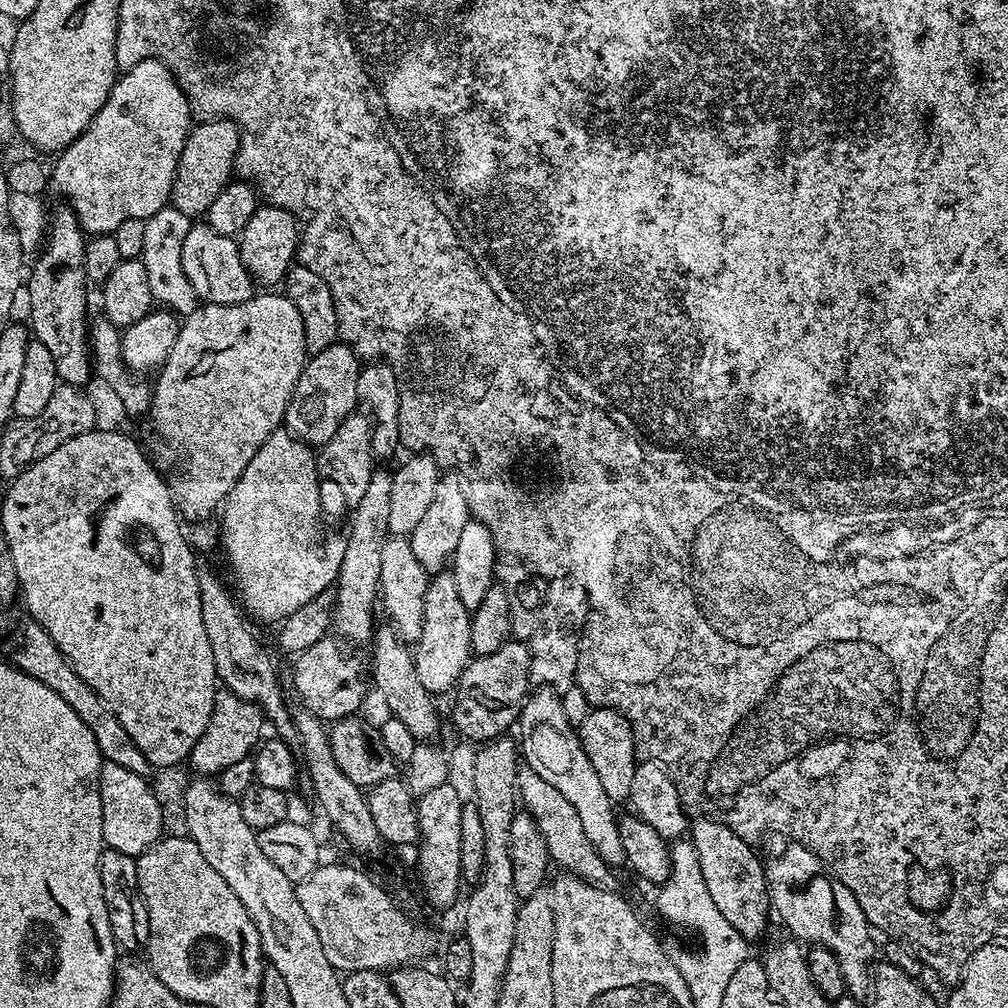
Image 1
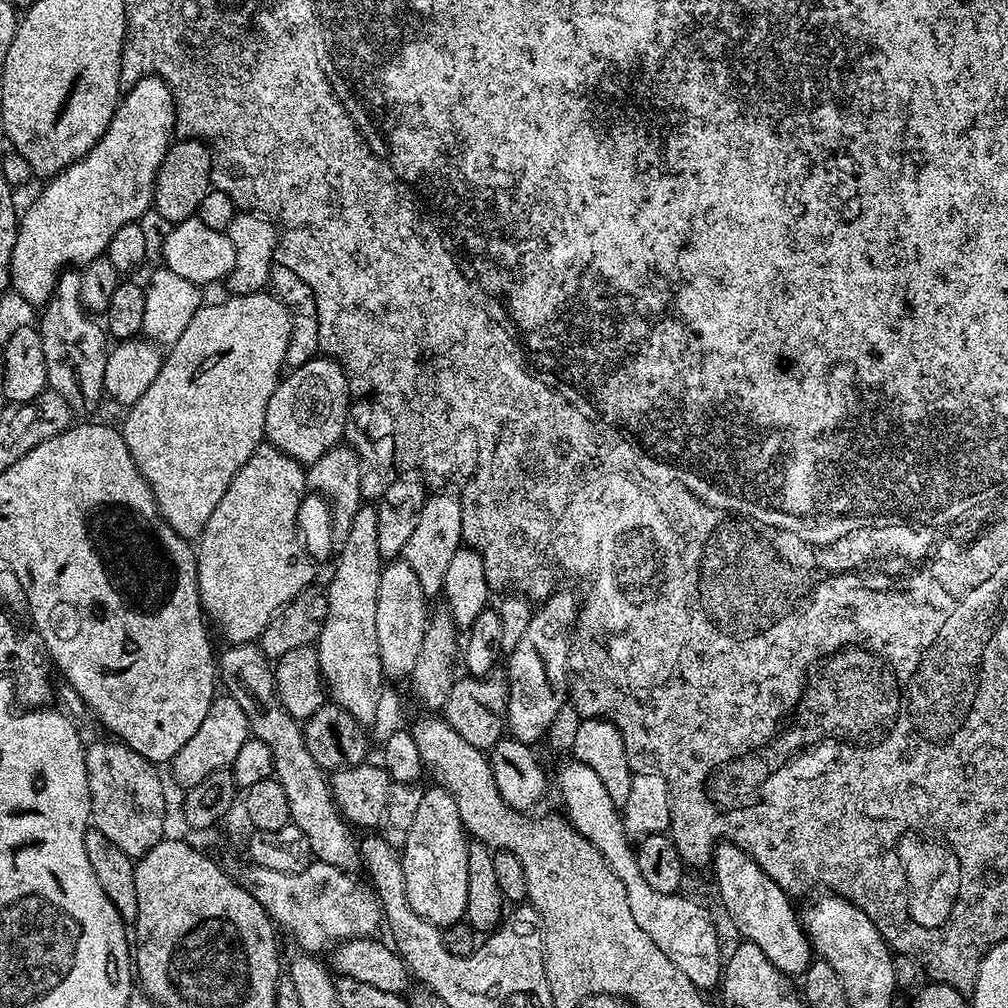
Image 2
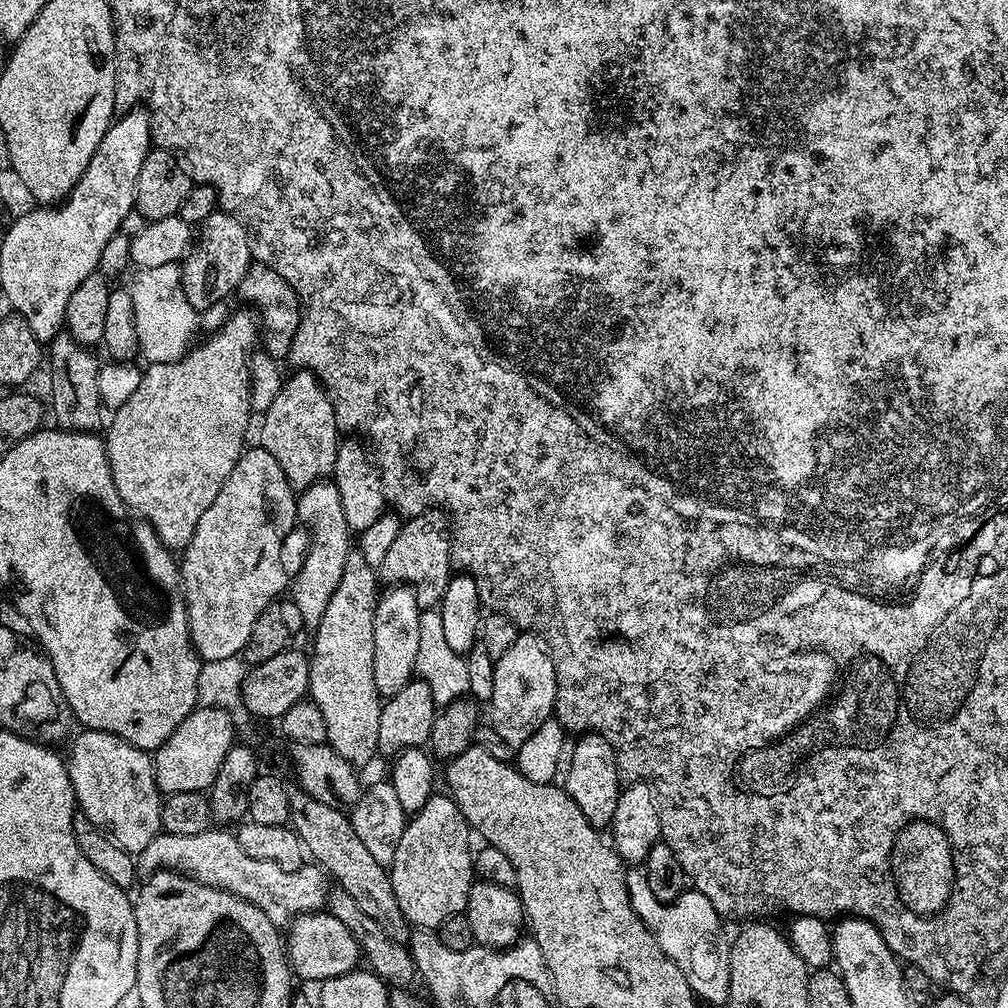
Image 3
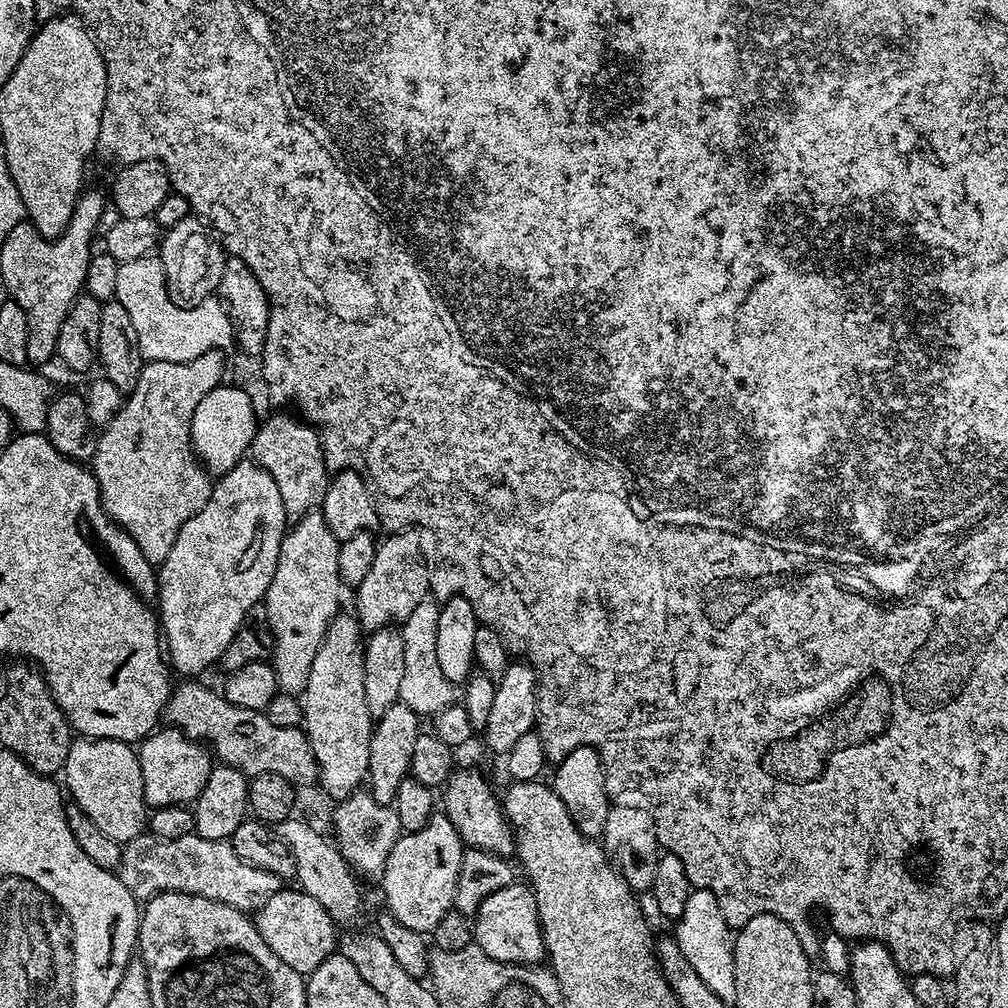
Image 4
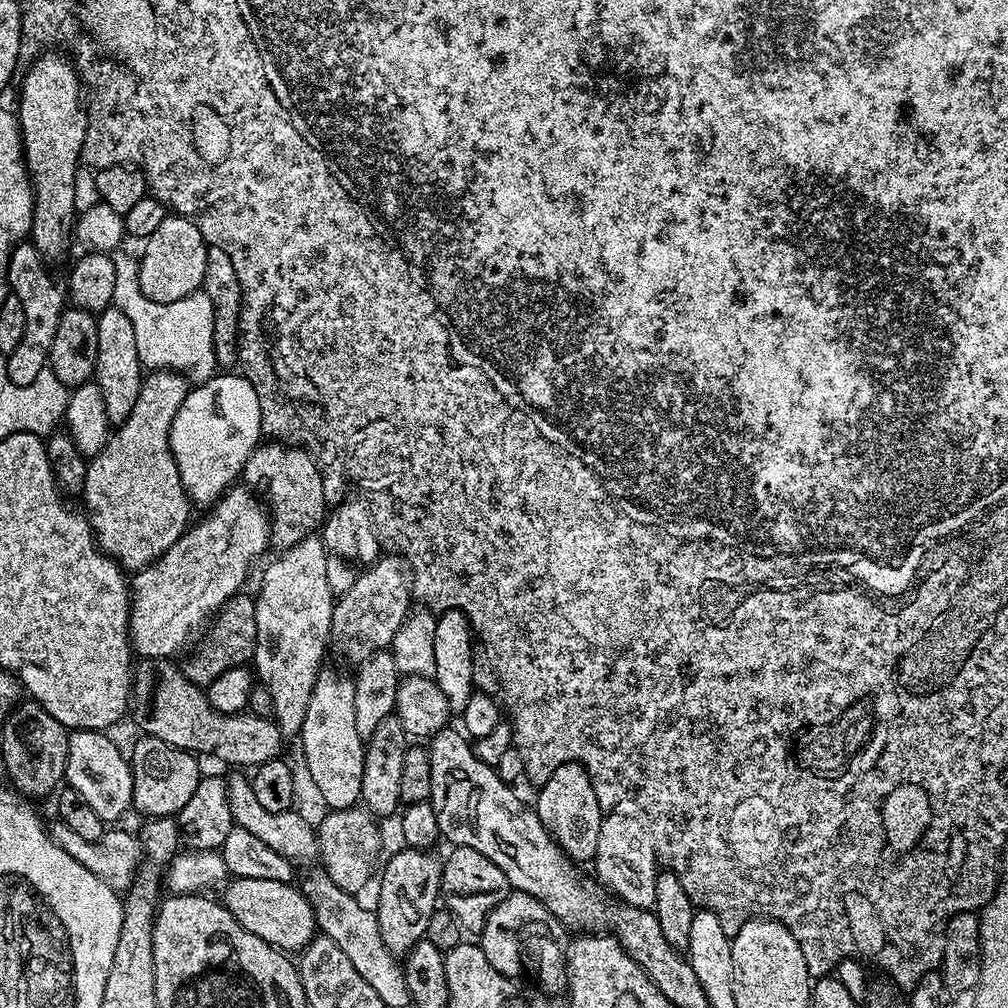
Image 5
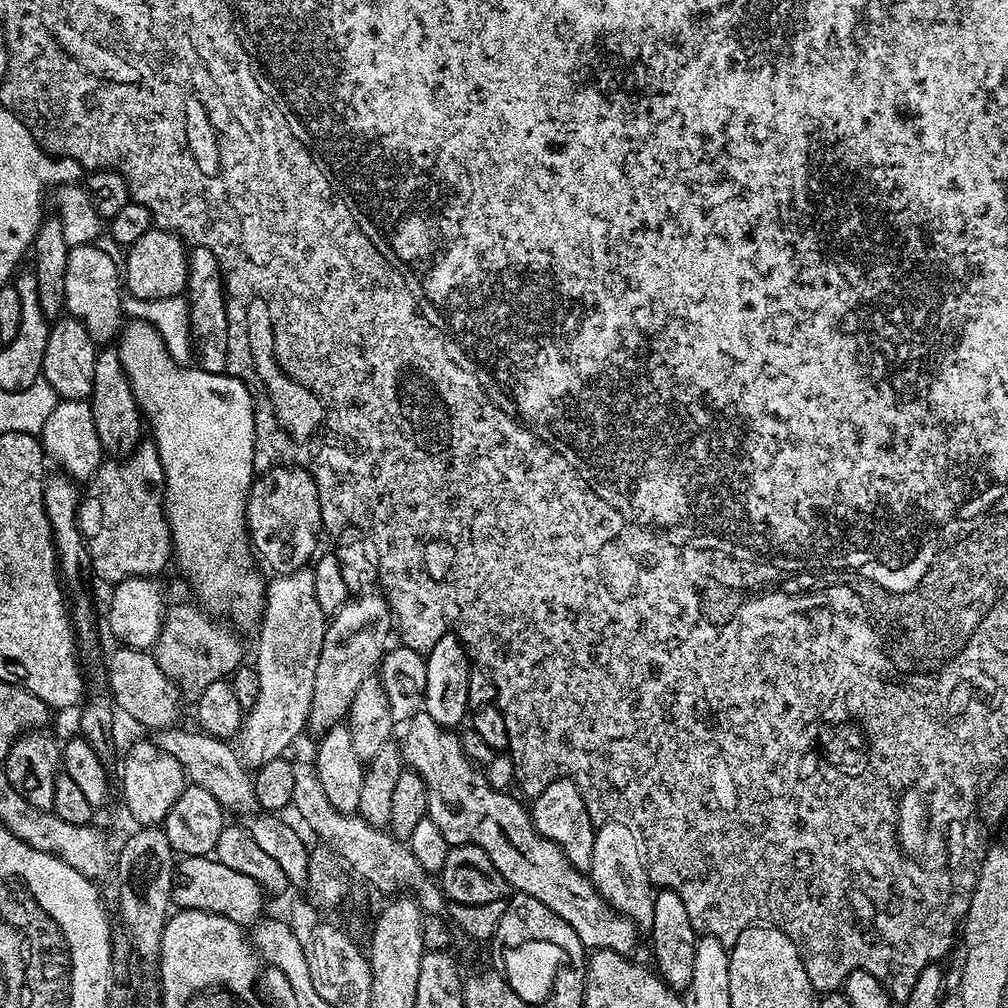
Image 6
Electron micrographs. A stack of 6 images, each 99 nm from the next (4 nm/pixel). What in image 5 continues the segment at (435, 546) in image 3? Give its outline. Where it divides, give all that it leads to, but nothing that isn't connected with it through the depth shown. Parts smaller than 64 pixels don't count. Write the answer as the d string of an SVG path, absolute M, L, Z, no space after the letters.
M396 554L381 555L379 560L367 565L357 575L354 586L335 601L331 634L334 648L352 666L359 666L372 652L391 649L392 640L410 613L408 600L410 604L410 572L405 561Z

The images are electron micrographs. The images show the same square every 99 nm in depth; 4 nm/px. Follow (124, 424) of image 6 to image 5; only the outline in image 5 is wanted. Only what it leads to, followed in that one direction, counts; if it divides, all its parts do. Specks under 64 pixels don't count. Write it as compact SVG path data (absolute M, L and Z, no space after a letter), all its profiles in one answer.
M115 306L103 308L96 316L98 326L98 354L94 383L102 390L102 402L106 402L106 418L109 425L119 426L130 418L134 402L138 402L140 387L144 381L140 364L137 343L134 338L134 327L126 314Z

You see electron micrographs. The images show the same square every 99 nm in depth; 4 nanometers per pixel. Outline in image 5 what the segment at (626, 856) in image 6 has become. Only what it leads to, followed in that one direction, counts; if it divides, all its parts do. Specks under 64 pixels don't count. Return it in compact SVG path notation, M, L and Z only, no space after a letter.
M609 812L602 822L602 830L598 830L598 850L594 861L595 879L618 900L624 900L630 906L639 908L652 908L654 905L654 882L658 871L658 861L654 842L650 842L648 827L638 818L630 818L630 814Z

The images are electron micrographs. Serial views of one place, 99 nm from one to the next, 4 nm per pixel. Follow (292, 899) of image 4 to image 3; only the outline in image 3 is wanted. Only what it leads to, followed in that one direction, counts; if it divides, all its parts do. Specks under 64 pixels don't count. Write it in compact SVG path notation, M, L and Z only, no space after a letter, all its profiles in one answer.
M331 911L304 912L292 921L286 932L286 955L297 977L319 982L336 978L338 974L357 971L362 953L354 934L332 916Z

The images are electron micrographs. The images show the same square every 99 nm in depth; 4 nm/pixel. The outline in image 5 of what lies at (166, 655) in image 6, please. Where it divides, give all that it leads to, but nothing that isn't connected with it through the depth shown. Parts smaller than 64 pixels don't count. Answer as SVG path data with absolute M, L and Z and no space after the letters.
M244 595L231 596L224 603L224 607L216 613L214 623L203 633L202 639L195 645L196 653L185 664L182 664L182 671L186 674L186 678L190 678L190 682L206 686L210 682L214 682L214 678L219 678L224 671L245 667L255 657L256 639L258 638L256 601L251 595Z

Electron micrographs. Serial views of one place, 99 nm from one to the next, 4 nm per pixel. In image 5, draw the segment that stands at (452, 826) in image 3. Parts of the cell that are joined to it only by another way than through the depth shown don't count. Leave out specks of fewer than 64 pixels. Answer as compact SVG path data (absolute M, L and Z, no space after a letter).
M401 847L401 852L396 852L388 860L384 873L380 876L380 897L374 903L374 911L378 918L378 930L382 930L382 942L386 942L386 950L400 958L409 952L415 944L425 939L424 931L430 926L430 914L434 914L438 907L440 894L440 870L442 867L441 857L428 850L418 848Z

